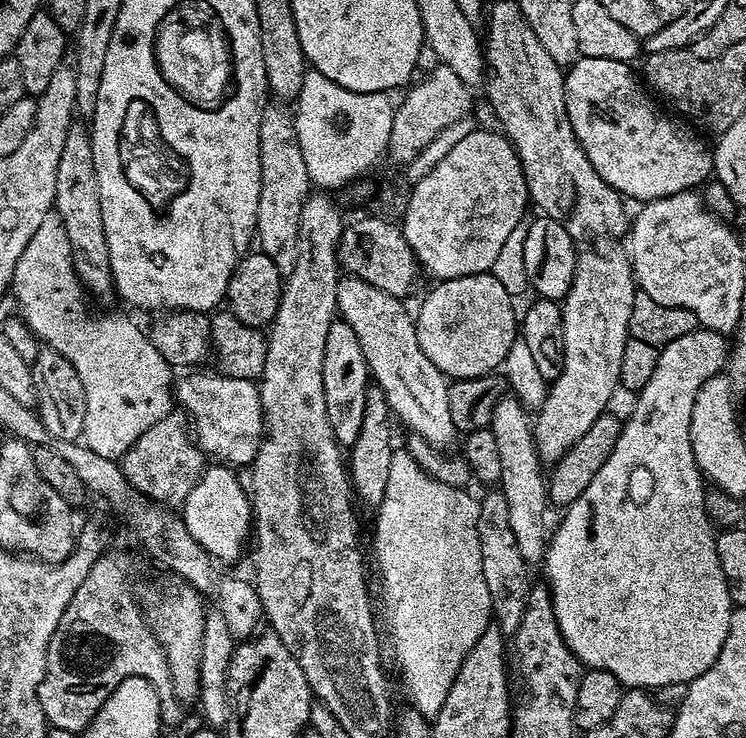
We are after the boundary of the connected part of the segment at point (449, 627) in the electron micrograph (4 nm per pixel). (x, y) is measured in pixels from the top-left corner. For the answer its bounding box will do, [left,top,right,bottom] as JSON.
[375,450,492,718]

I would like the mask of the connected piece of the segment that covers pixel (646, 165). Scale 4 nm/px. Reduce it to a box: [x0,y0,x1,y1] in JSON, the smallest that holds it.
[564,56,714,202]

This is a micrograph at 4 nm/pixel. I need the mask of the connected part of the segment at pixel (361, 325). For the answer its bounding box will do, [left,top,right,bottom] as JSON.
[336,276,458,450]

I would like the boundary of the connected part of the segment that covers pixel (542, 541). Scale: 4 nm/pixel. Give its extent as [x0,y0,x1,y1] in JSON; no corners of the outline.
[490,395,550,566]

